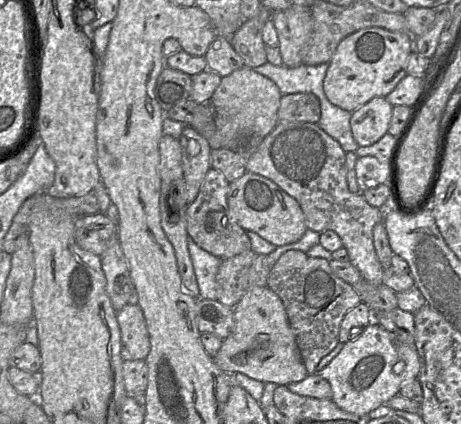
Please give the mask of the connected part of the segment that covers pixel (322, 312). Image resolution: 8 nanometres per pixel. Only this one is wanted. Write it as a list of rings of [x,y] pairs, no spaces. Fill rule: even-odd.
[[[290,250],[285,252],[271,268],[267,287],[283,302],[289,325],[294,333],[301,359],[309,375],[314,374],[320,360],[328,355],[339,343],[339,330],[344,316],[361,302],[355,289],[337,277],[330,268],[329,261],[311,257],[306,252]]]

